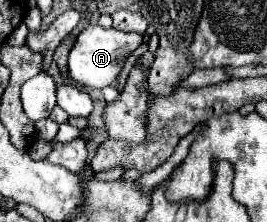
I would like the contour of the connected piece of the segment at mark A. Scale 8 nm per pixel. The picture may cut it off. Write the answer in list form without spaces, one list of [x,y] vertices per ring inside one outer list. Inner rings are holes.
[[[88,26],[76,40],[74,48],[68,56],[70,66],[70,78],[84,88],[102,90],[106,86],[116,86],[116,80],[124,68],[126,58],[142,44],[142,34],[136,32],[118,32],[114,28],[100,28],[100,26]]]

